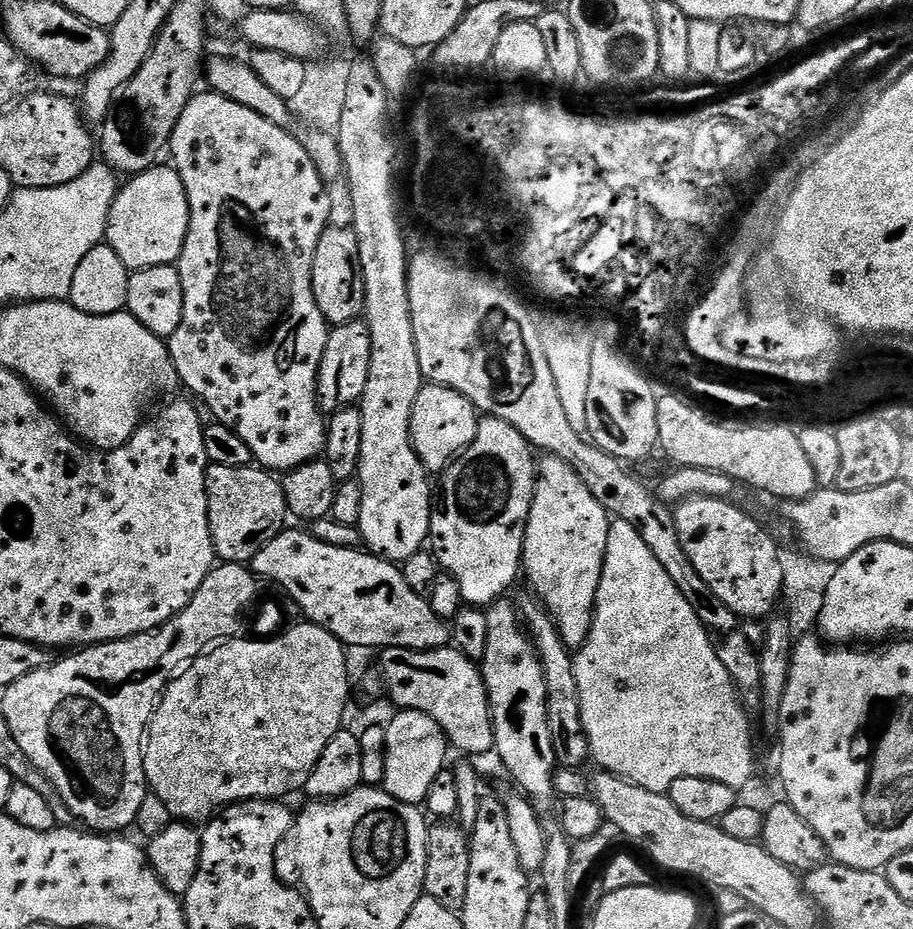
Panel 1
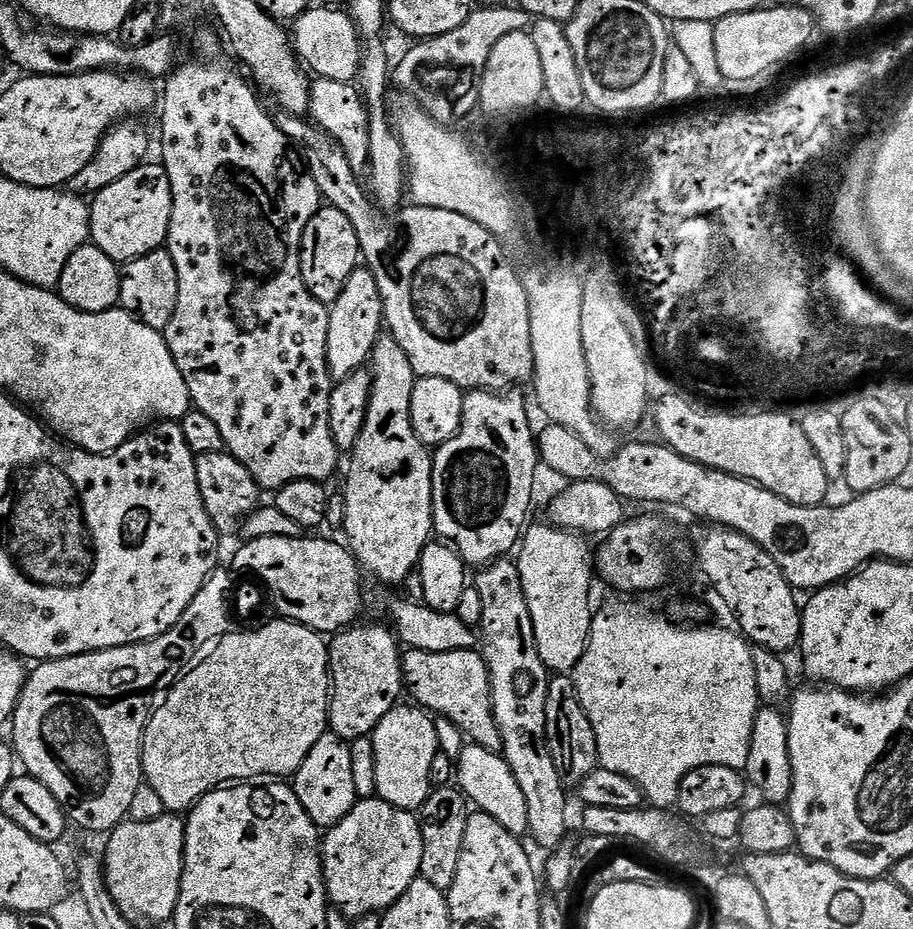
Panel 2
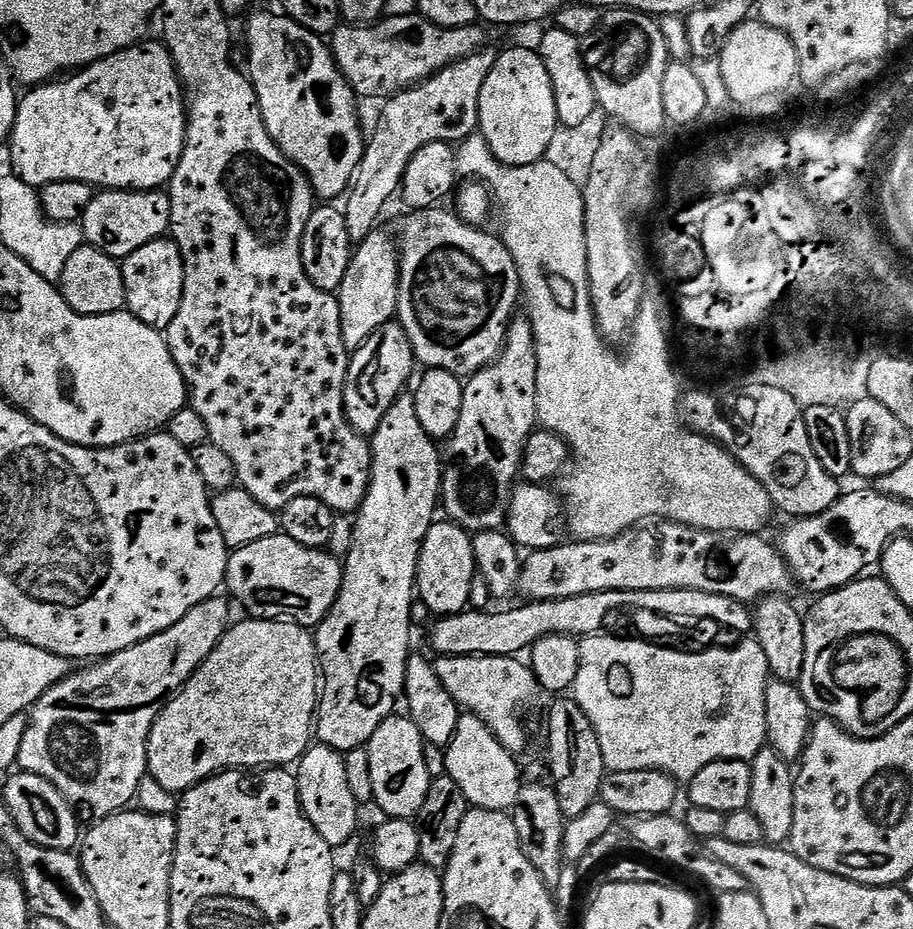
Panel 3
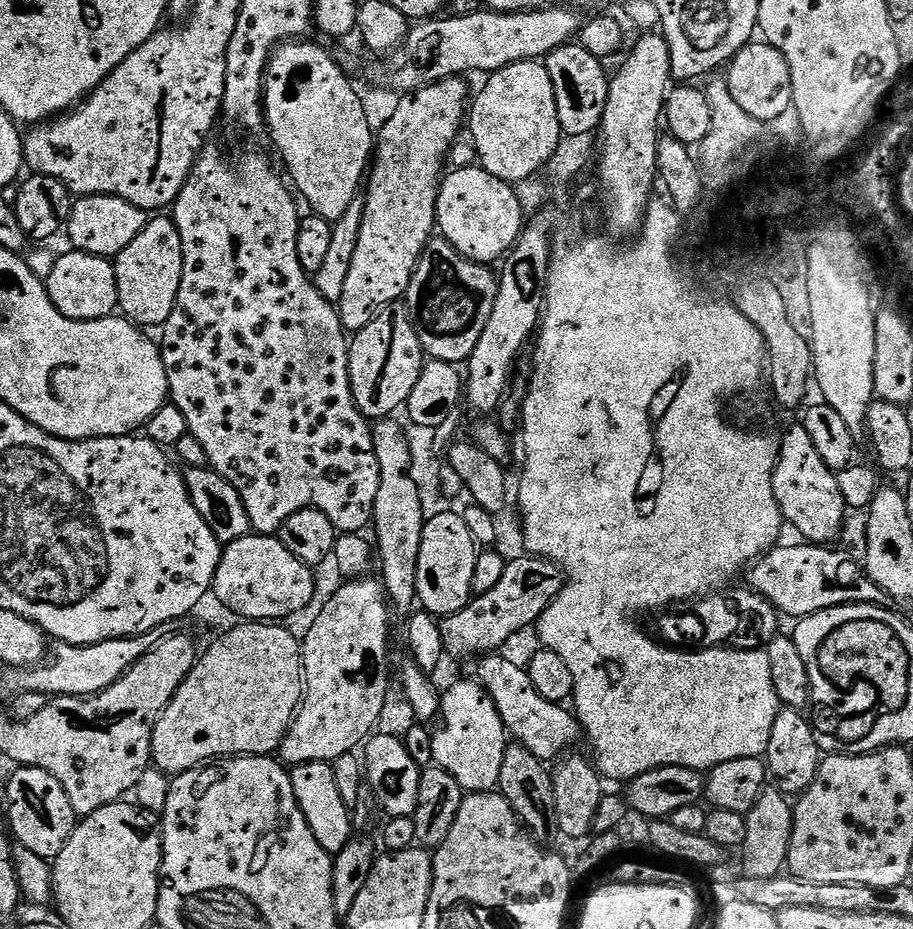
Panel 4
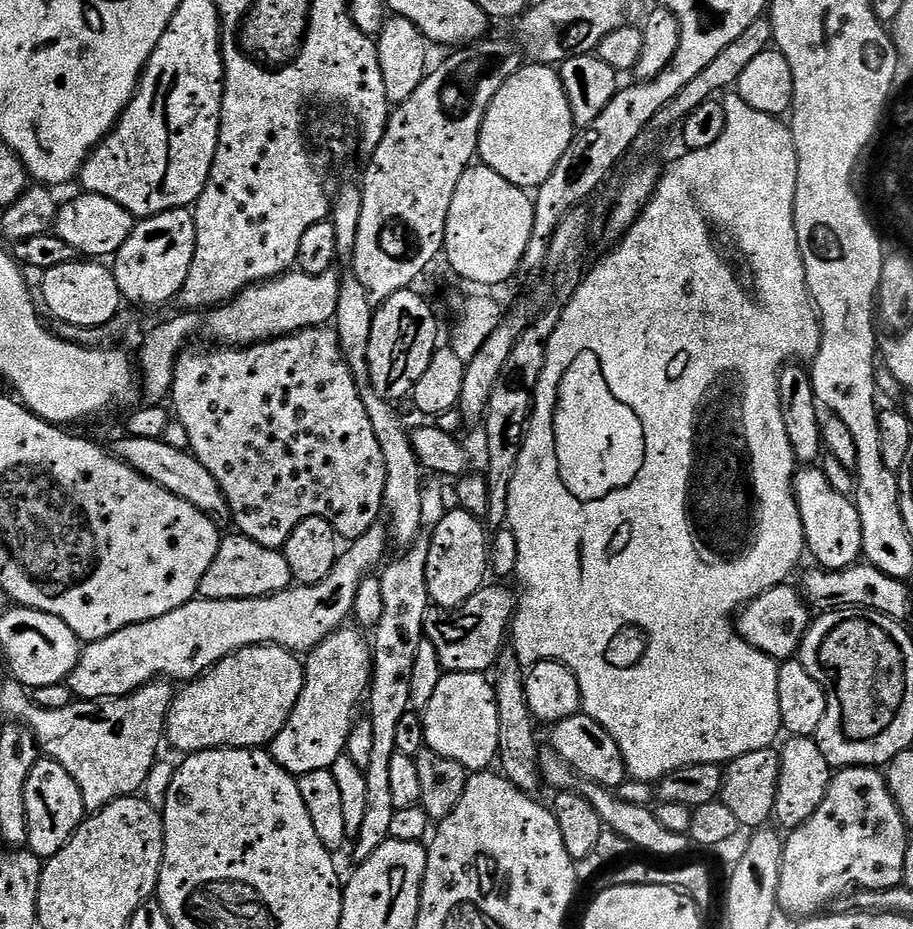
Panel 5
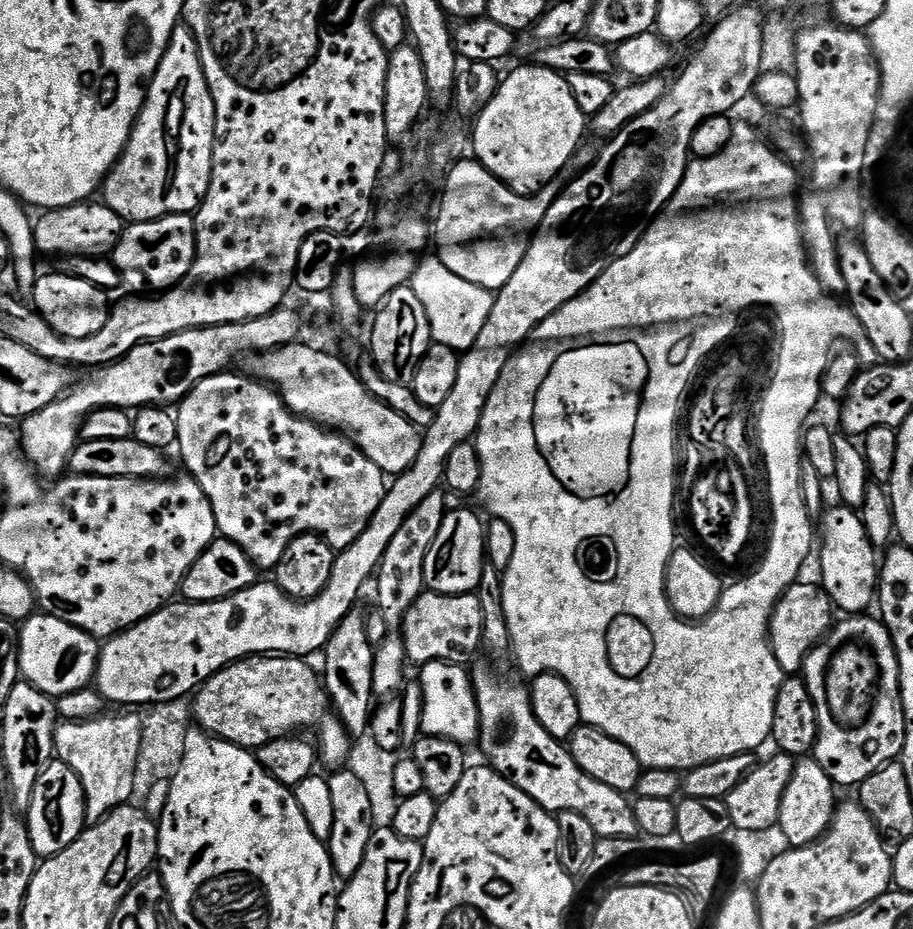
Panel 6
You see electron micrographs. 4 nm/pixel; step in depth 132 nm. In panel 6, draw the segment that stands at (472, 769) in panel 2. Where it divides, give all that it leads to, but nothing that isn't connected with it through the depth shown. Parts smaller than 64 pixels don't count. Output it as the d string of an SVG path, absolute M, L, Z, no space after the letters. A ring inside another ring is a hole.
M435 660L419 669L418 683L422 690L422 722L420 731L426 736L446 738L461 746L475 745L480 722L476 692L472 689L472 677L463 664L447 664Z

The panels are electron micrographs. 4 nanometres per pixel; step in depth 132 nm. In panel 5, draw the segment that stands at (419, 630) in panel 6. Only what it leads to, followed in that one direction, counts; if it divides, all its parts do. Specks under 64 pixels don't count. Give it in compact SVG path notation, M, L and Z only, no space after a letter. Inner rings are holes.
M485 586L457 608L429 607L424 634L438 650L444 672L483 672L495 669L496 659L505 651L518 596L508 588Z

